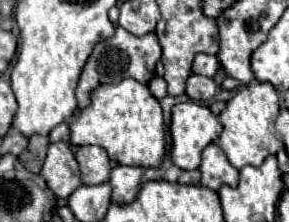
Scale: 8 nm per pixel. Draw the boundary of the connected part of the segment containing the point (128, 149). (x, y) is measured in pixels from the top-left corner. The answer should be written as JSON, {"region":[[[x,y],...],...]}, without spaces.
{"region":[[[134,78],[118,84],[102,84],[92,92],[92,102],[86,106],[76,122],[70,122],[70,144],[102,146],[110,160],[126,166],[158,168],[166,154],[166,130],[160,102],[150,94],[146,84]]]}

